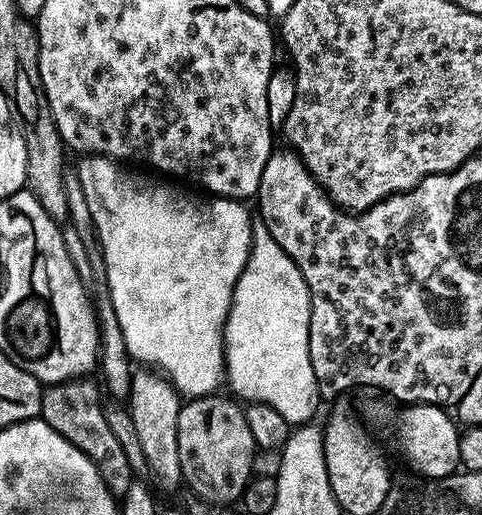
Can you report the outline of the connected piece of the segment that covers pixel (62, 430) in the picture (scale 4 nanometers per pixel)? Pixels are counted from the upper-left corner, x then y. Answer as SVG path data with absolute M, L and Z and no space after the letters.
M93 377L68 379L65 383L46 386L41 392L40 418L44 419L47 425L51 425L51 429L55 429L59 437L71 441L71 445L78 447L92 461L99 477L103 477L103 485L107 485L114 497L124 497L135 481L135 474L127 463L123 446L119 445L115 433L111 433L110 427L107 426L101 395L103 396L102 388Z

